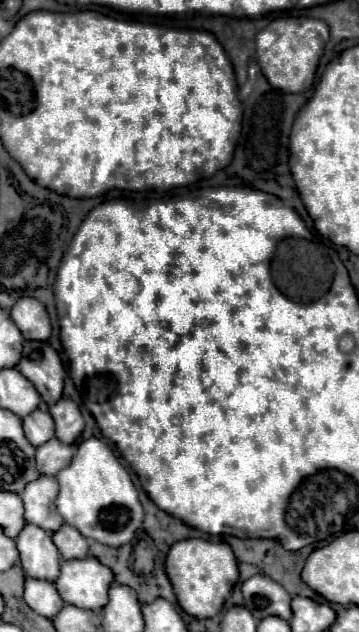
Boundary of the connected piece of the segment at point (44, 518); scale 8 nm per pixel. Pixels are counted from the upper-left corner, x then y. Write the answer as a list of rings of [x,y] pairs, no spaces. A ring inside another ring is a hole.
[[[39,476],[35,482],[27,484],[21,494],[25,506],[25,520],[47,532],[57,532],[63,526],[63,518],[55,508],[55,498],[59,484],[51,476]]]

